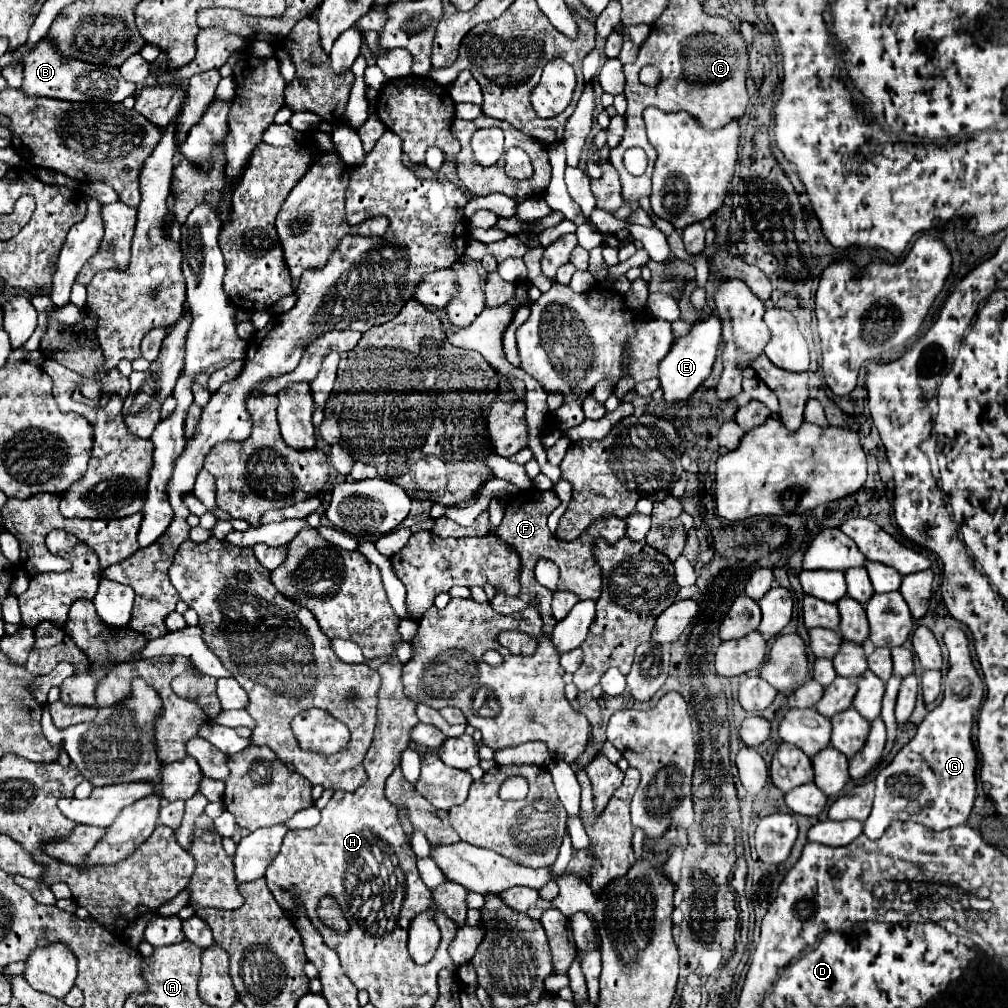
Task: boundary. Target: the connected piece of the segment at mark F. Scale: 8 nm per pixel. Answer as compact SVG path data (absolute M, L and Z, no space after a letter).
M527 491L527 493L533 493L531 497L525 497L525 499L519 499L519 501L513 501L507 509L505 509L505 517L503 517L503 523L499 525L497 529L497 537L501 541L505 541L517 555L519 555L519 583L521 583L521 591L511 597L507 593L497 593L495 599L491 599L491 607L497 611L497 613L515 613L519 611L521 607L527 607L527 603L531 599L537 599L539 601L539 609L541 609L541 619L543 619L543 635L549 637L551 635L551 629L553 625L556 625L557 621L553 617L551 610L551 600L553 593L539 585L535 581L535 565L539 559L549 559L553 561L561 575L559 575L559 583L557 583L557 589L559 591L573 591L575 595L579 595L581 599L597 599L599 593L601 593L601 573L599 573L599 565L595 565L595 559L593 559L593 537L581 537L577 541L571 541L571 543L565 543L565 541L559 541L557 537L553 537L553 533L549 531L547 527L547 517L553 513L553 509L559 507L559 497L553 493L553 491Z

